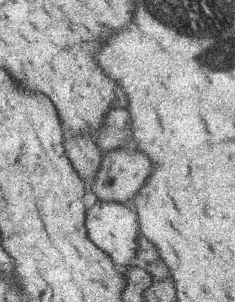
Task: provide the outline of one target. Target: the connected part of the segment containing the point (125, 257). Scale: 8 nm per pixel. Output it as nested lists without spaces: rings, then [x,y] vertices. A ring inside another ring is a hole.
[[[100,200],[95,202],[86,210],[85,226],[91,242],[96,244],[103,252],[106,252],[115,265],[122,268],[143,265],[142,259],[137,258],[138,216],[128,203]]]

